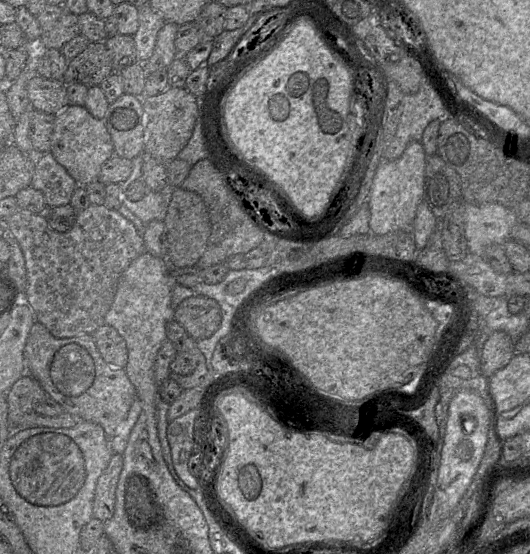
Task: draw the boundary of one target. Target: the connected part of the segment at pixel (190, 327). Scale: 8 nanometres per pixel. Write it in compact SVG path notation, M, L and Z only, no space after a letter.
M195 295L184 299L174 312L174 319L194 340L210 338L220 327L222 311L212 298Z

